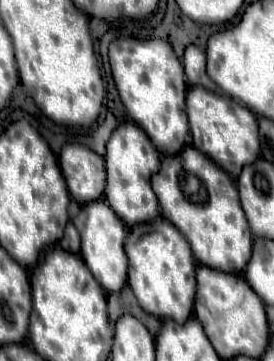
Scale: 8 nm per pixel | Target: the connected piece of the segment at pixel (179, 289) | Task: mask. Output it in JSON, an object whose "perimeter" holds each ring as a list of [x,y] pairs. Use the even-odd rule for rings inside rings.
{"perimeter":[[[163,217],[159,221],[147,221],[147,225],[135,225],[135,229],[129,229],[125,251],[129,257],[129,285],[139,305],[161,319],[173,319],[175,323],[187,321],[193,311],[197,261],[179,229],[171,221],[163,221]]]}

